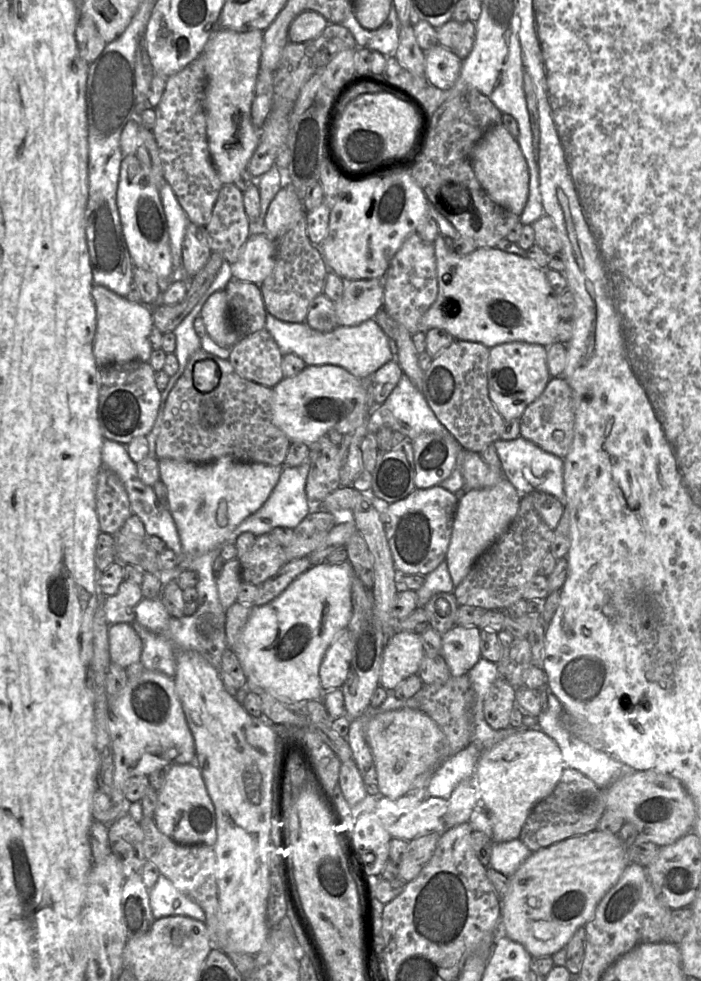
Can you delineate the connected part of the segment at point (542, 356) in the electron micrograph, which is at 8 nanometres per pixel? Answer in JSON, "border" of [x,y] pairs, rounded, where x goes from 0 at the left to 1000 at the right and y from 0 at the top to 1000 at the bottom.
{"border":[[[726,349],[699,356],[695,376],[698,405],[720,429],[742,427],[749,417],[773,402],[785,385],[777,353]]]}

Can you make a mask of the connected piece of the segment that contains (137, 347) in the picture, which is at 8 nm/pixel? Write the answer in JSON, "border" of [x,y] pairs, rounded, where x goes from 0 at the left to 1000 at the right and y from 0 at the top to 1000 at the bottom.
{"border":[[[133,290],[130,301],[137,314],[137,338],[133,361],[141,374],[180,368],[211,369],[217,354],[213,341],[218,334],[217,315],[184,307],[151,293]]]}

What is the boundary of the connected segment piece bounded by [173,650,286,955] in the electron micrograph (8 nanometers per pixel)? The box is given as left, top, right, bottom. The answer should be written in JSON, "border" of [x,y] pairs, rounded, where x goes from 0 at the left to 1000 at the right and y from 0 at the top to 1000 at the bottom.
{"border":[[[267,663],[257,664],[251,670],[251,688],[247,691],[250,695],[251,705],[260,723],[264,728],[267,738],[275,749],[278,757],[280,772],[278,777],[288,789],[295,807],[305,821],[308,829],[308,848],[310,857],[305,862],[307,869],[307,895],[311,906],[312,926],[317,935],[317,941],[325,954],[325,963],[315,967],[320,971],[325,970],[348,970],[365,973],[375,965],[382,955],[387,945],[381,941],[381,915],[384,909],[384,860],[385,851],[391,845],[388,843],[388,835],[395,823],[395,805],[398,786],[405,775],[407,755],[405,753],[399,758],[398,749],[389,743],[389,740],[379,734],[377,728],[371,732],[364,732],[355,729],[347,720],[344,720],[332,710],[330,710],[321,703],[318,695],[314,690],[314,685],[302,679],[290,669],[282,665]]]}

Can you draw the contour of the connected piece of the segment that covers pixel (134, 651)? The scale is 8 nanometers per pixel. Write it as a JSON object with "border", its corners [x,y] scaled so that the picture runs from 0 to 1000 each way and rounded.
{"border":[[[187,636],[157,637],[154,653],[161,676],[180,682],[184,678],[200,674],[204,656]]]}

